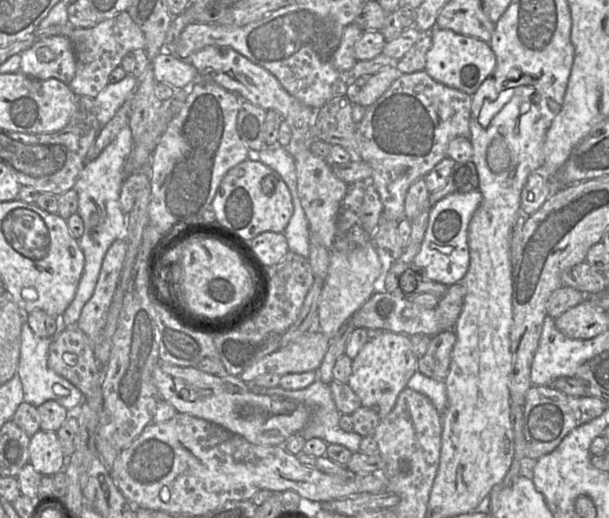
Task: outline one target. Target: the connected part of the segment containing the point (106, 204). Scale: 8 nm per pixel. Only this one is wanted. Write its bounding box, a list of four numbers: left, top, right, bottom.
[60,125,132,327]

